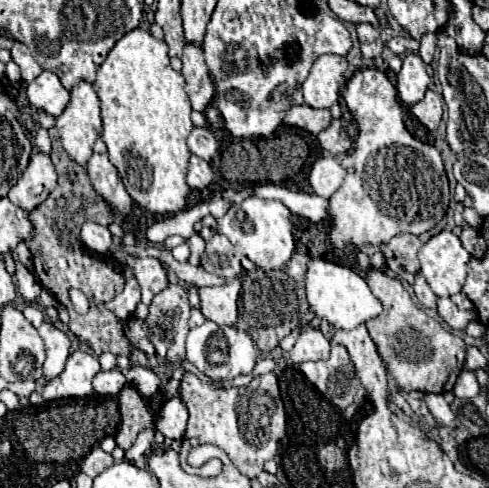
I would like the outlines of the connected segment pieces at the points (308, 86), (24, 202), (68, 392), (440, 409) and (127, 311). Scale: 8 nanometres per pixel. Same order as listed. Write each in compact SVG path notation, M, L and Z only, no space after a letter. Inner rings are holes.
M322 54L302 84L304 102L312 108L330 108L338 102L348 62L336 54Z
M34 152L30 164L26 166L26 172L22 172L18 184L8 192L8 198L12 204L18 204L18 208L22 208L24 212L30 212L48 198L54 186L56 170L50 158L46 154Z
M76 350L68 356L66 368L60 372L58 378L50 380L44 390L44 402L52 402L58 398L88 398L94 394L92 378L100 372L98 358L90 352Z
M426 394L424 402L428 404L432 416L438 420L438 424L444 424L444 426L450 426L450 428L458 426L458 420L452 414L448 402L442 398L442 394Z
M130 278L122 294L118 294L112 302L108 302L108 310L112 310L122 324L126 324L126 320L134 314L138 302L140 302L140 288L138 288L136 278Z

